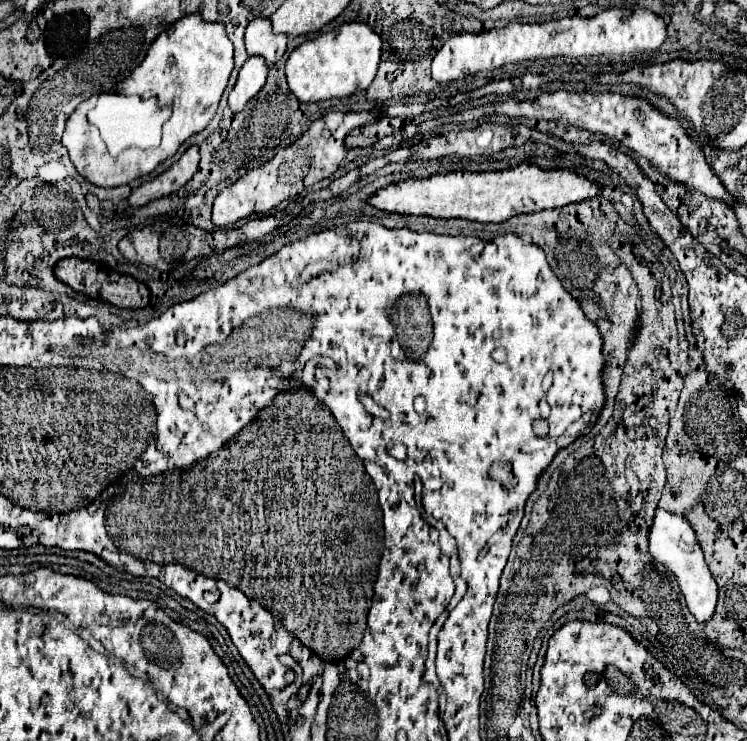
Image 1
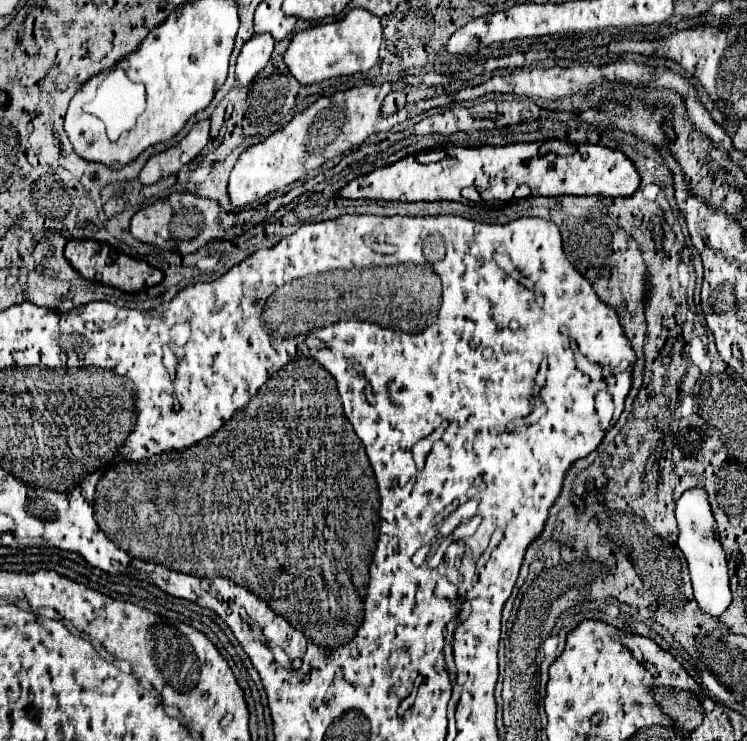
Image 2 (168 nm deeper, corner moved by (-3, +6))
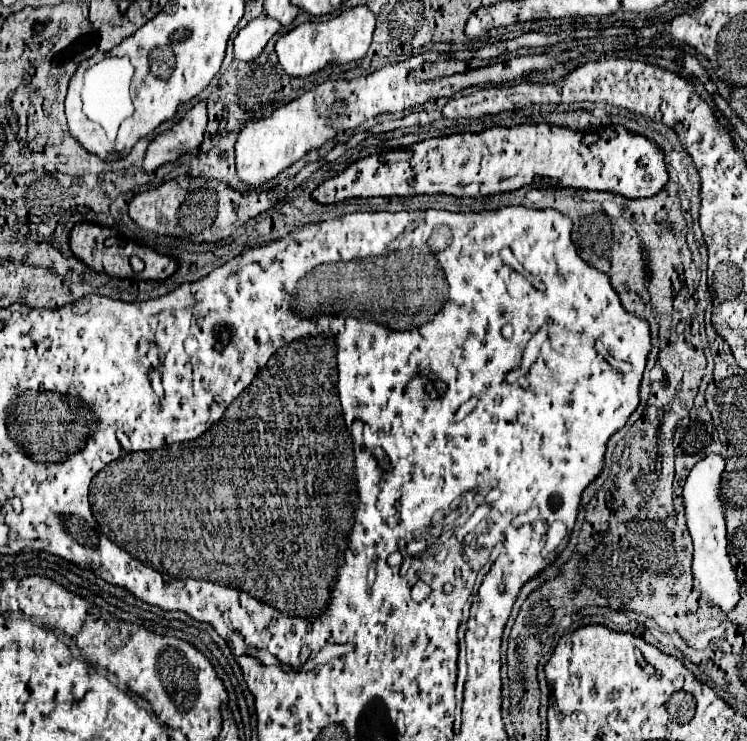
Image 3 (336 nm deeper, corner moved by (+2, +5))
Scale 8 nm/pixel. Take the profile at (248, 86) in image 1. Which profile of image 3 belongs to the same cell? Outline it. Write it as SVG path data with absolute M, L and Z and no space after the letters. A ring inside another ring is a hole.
M260 15L242 27L234 39L234 57L240 61L252 61L266 47L268 39L280 29L280 23L272 17Z

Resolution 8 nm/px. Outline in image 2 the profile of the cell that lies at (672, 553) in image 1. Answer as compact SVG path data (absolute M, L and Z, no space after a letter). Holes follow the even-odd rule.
M703 488L687 490L675 504L675 518L677 518L677 528L679 528L677 546L689 564L693 596L703 612L711 616L721 616L731 604L731 590L729 590L725 554L719 544L719 536L715 530L715 518L711 514L705 490Z

